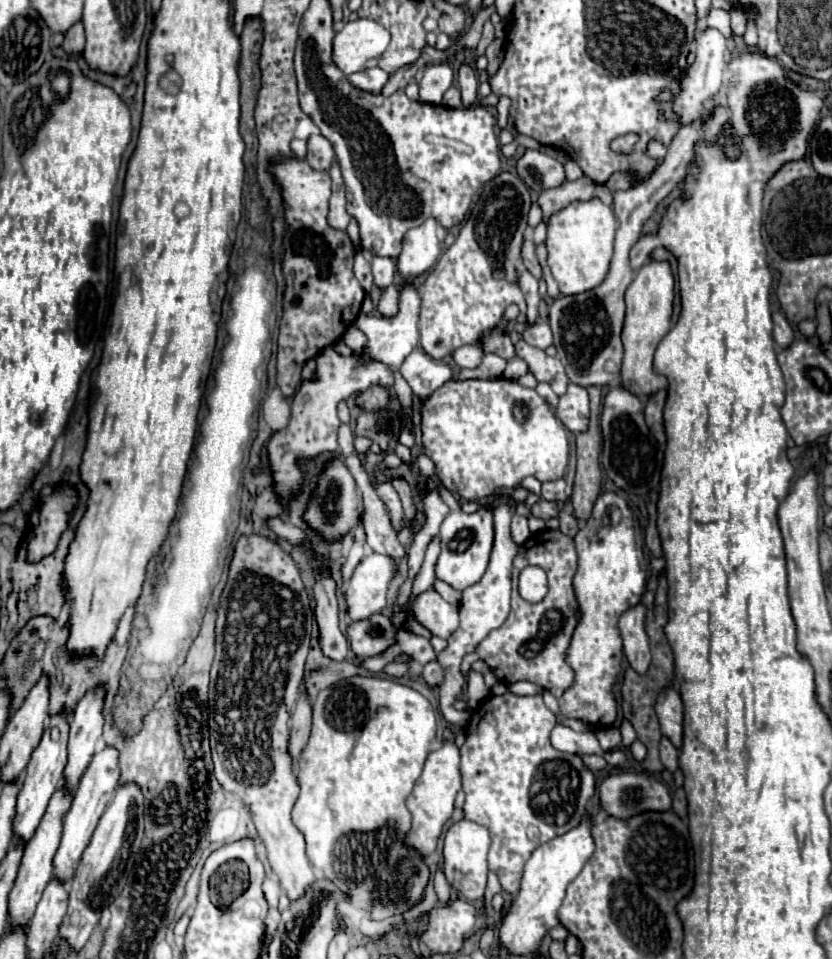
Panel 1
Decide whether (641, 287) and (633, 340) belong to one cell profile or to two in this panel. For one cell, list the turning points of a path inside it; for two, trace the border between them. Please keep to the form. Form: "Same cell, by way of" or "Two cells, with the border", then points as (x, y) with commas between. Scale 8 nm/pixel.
Same cell, by way of (633, 318)

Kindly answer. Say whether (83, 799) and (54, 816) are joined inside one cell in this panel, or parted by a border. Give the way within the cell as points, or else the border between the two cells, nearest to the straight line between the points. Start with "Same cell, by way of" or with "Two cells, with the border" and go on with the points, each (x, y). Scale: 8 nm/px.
Two cells, with the border (53, 877), (54, 856), (61, 844), (64, 818), (72, 807), (73, 791)

